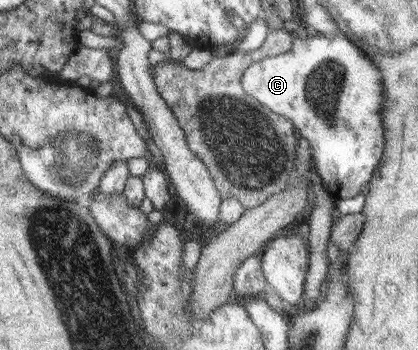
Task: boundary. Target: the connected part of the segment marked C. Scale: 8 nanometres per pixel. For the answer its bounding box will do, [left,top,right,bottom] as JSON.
[241,32,385,199]

